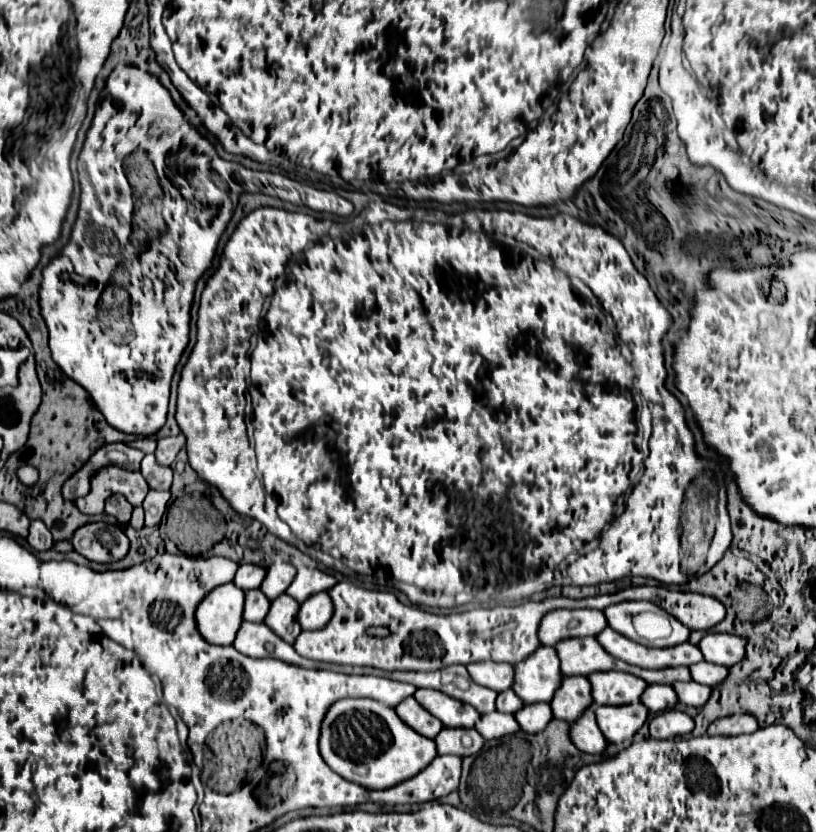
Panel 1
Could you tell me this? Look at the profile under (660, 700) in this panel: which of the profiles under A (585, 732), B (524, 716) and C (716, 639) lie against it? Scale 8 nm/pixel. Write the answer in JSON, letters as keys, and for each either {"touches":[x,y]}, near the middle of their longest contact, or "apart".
{"A":"apart","B":"apart","C":"apart"}

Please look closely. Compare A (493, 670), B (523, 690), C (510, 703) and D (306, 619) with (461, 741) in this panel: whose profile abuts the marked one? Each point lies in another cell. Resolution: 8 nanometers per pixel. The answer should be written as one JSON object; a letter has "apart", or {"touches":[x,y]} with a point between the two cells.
{"A":"apart","B":"apart","C":"apart","D":"apart"}

